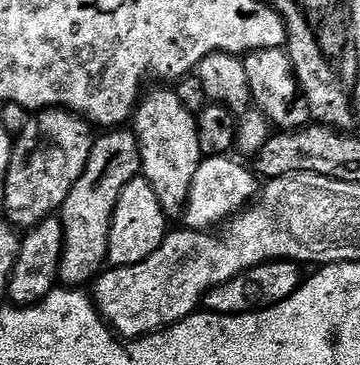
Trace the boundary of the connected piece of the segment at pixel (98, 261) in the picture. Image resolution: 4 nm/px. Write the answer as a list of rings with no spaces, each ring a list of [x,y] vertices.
[[[119,127],[103,132],[102,138],[90,146],[84,175],[76,179],[76,187],[64,199],[60,220],[64,227],[64,251],[58,268],[61,284],[66,287],[86,287],[103,272],[107,264],[110,220],[116,211],[120,191],[142,172],[138,137],[129,128]]]

